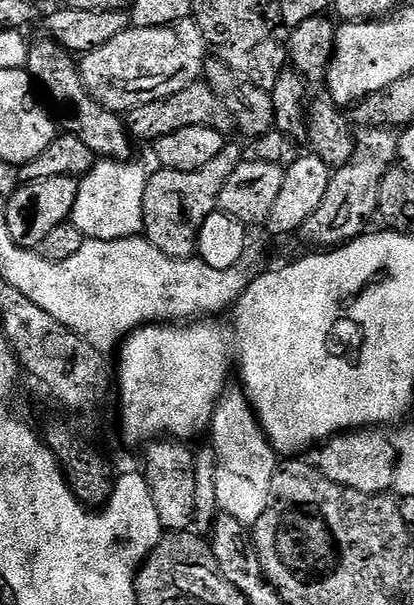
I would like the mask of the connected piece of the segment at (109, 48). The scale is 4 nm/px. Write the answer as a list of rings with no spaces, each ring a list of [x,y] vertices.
[[[194,20],[153,28],[135,26],[109,40],[109,44],[82,55],[79,73],[83,76],[87,91],[105,109],[123,116],[141,104],[153,104],[200,81],[203,63],[208,57],[208,44]]]

